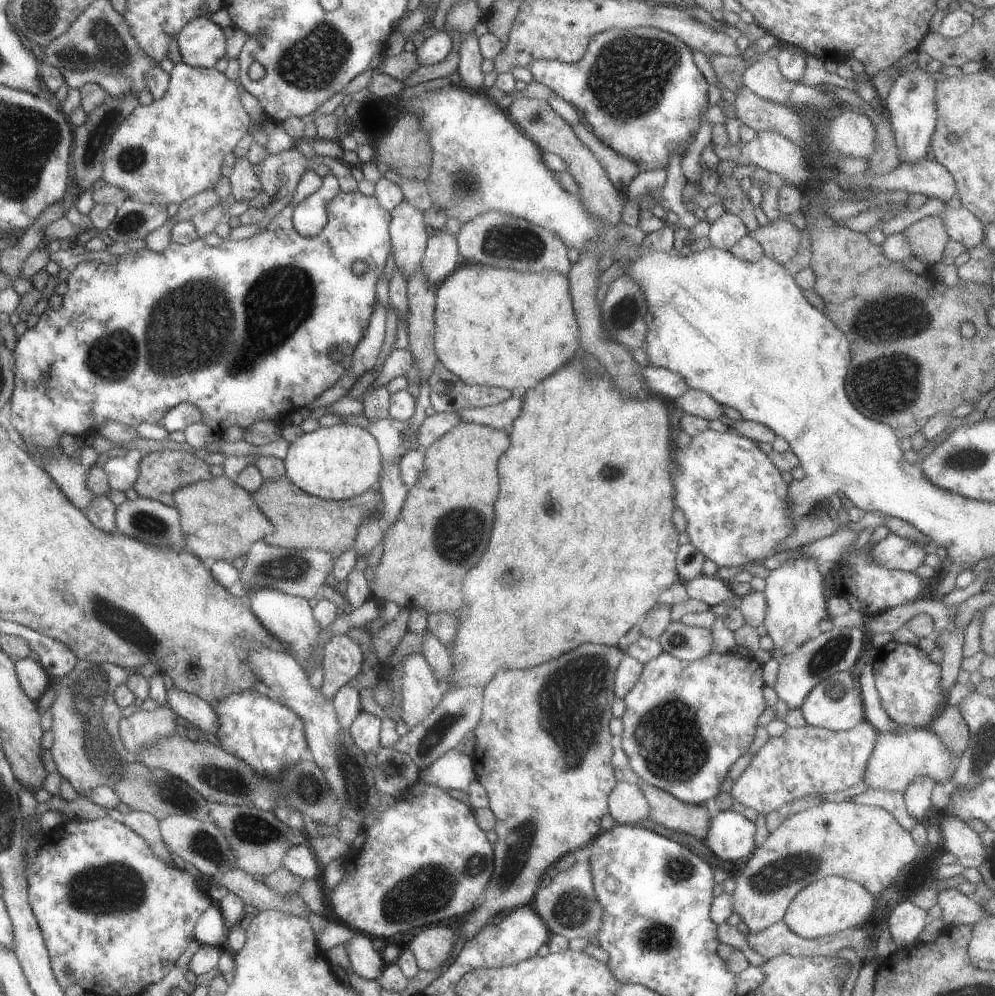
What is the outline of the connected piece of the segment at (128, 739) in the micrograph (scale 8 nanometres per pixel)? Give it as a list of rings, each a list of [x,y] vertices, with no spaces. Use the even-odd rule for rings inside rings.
[[[165,704],[153,710],[139,709],[118,720],[118,735],[127,751],[132,753],[145,745],[150,747],[160,738],[175,734],[172,710]]]

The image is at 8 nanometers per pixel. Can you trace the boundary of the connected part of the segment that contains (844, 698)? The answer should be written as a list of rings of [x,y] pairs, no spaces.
[[[839,671],[829,675],[827,678],[821,679],[811,688],[799,706],[807,725],[842,731],[850,729],[852,726],[865,720],[862,698],[860,694],[857,694],[857,690],[853,686],[853,674],[852,671]]]

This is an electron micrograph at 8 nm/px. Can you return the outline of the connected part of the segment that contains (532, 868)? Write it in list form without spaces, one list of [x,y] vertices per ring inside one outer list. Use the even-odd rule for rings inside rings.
[[[581,644],[581,646],[577,646],[577,648],[573,648],[573,650],[557,656],[555,660],[551,658],[551,662],[543,662],[543,664],[533,666],[533,668],[499,670],[499,672],[495,674],[495,678],[491,677],[491,680],[484,686],[481,716],[473,729],[476,744],[470,755],[470,759],[473,774],[475,775],[474,780],[483,786],[483,790],[485,790],[488,798],[487,808],[496,818],[495,824],[493,825],[496,840],[492,844],[492,873],[489,882],[482,890],[480,894],[481,898],[475,906],[473,913],[469,914],[467,920],[455,929],[456,938],[458,938],[459,934],[463,934],[463,938],[467,940],[479,929],[482,929],[485,923],[491,922],[490,918],[494,914],[501,911],[509,912],[518,906],[529,904],[542,875],[545,873],[545,868],[554,864],[554,862],[566,852],[586,850],[590,840],[602,831],[599,827],[599,818],[607,812],[607,795],[611,787],[616,783],[613,777],[613,768],[610,763],[612,746],[610,744],[611,734],[608,731],[608,724],[612,719],[610,706],[614,699],[612,678],[622,658],[623,654],[621,654],[616,646],[611,648],[610,646],[597,646],[597,644]]]

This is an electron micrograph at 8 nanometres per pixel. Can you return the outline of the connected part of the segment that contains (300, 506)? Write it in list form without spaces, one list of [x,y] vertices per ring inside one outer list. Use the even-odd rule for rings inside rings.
[[[285,475],[274,481],[263,481],[250,495],[258,509],[273,525],[272,534],[263,537],[261,541],[288,549],[317,549],[329,553],[333,559],[352,548],[359,525],[378,511],[381,514],[382,506],[382,498],[377,489],[367,489],[340,501],[328,501],[297,489]]]

